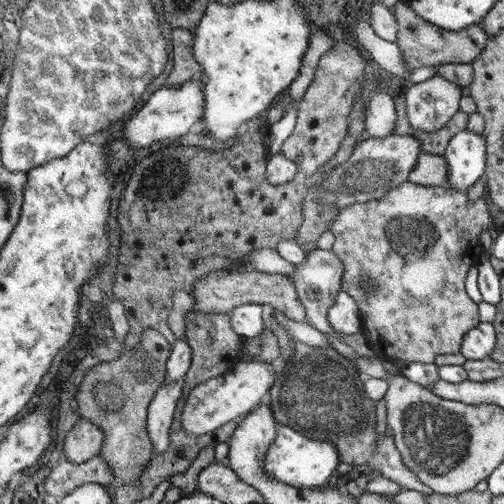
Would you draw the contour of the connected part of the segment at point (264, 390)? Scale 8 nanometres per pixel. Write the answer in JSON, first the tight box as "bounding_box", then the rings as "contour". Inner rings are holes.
{"bounding_box":[183,360,277,436],"contour":[[[241,360],[233,368],[233,372],[223,374],[215,380],[211,378],[205,384],[191,390],[191,394],[185,402],[183,428],[191,434],[201,436],[205,432],[225,426],[227,422],[241,420],[245,414],[253,412],[261,404],[261,398],[265,394],[269,394],[269,390],[275,388],[275,380],[277,380],[277,362],[271,362],[271,360],[245,362],[245,360]]]}

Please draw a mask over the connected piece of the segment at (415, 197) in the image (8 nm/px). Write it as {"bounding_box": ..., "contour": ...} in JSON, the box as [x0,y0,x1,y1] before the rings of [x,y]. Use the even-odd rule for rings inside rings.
{"bounding_box":[329,182,491,364],"contour":[[[411,182],[393,188],[379,200],[349,204],[339,210],[329,230],[335,236],[331,250],[343,264],[341,292],[347,292],[355,300],[363,318],[363,336],[375,350],[375,358],[431,364],[437,356],[461,350],[463,336],[481,322],[477,302],[463,290],[463,278],[467,278],[465,272],[473,256],[479,256],[475,252],[477,236],[491,228],[491,214],[483,196],[469,202],[467,192],[423,188]]]}

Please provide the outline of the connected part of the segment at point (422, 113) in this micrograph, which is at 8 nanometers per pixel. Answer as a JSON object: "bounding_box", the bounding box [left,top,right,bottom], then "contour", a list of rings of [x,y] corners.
{"bounding_box":[405,74,461,132],"contour":[[[435,74],[425,82],[417,82],[405,90],[405,108],[413,128],[435,132],[461,110],[461,86]]]}

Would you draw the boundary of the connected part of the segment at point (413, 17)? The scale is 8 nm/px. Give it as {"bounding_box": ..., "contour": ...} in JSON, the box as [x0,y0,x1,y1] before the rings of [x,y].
{"bounding_box":[391,4,489,68],"contour":[[[395,4],[391,8],[393,16],[397,18],[399,30],[397,30],[397,46],[405,52],[409,66],[421,68],[421,66],[441,66],[441,64],[471,64],[475,58],[483,54],[483,48],[489,40],[489,34],[483,30],[483,24],[471,24],[465,30],[453,32],[439,28],[427,20],[423,20],[419,14],[415,14],[407,4]]]}

